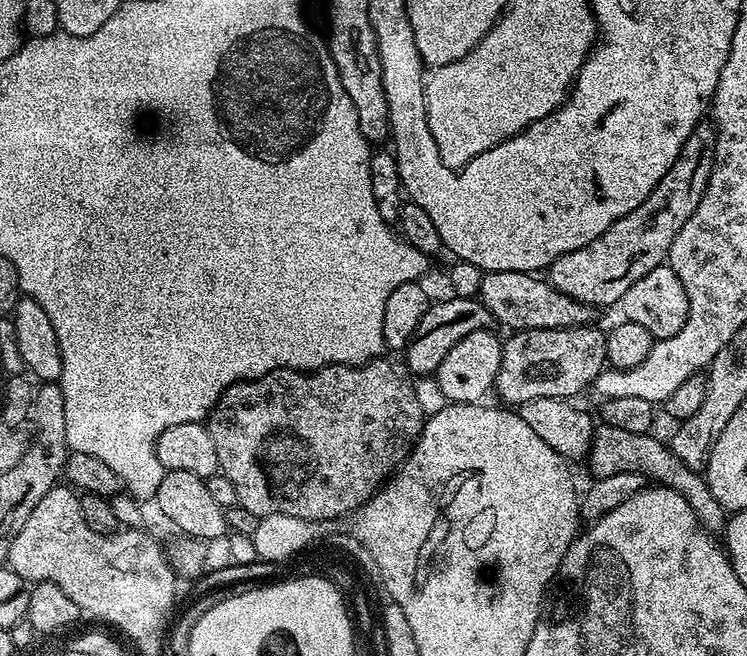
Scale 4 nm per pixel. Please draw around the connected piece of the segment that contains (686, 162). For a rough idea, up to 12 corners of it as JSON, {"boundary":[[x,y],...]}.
{"boundary":[[716,125],[694,126],[642,206],[547,282],[600,310],[667,261],[698,210]]}

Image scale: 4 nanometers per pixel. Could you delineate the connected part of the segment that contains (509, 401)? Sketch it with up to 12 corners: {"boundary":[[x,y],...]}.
{"boundary":[[597,325],[513,331],[505,405],[573,399],[607,365]]}

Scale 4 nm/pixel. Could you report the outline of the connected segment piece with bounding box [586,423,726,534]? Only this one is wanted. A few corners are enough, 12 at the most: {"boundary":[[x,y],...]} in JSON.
{"boundary":[[601,423],[586,464],[595,479],[637,472],[672,488],[709,534],[726,509],[667,443]]}

